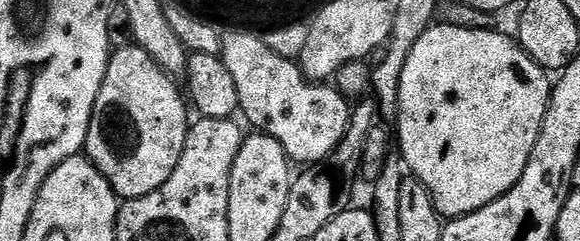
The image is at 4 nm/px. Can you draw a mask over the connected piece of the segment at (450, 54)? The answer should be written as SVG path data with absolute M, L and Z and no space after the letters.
M438 22L429 27L420 35L419 40L412 46L411 53L404 63L404 70L400 75L399 84L399 108L396 128L398 128L398 140L396 136L396 148L402 151L402 160L411 168L413 179L419 180L433 198L436 210L443 218L455 216L467 216L508 194L520 182L520 174L524 174L524 166L528 166L528 158L532 154L532 146L536 146L536 138L542 132L542 123L546 108L550 105L552 80L546 69L540 67L533 58L519 46L517 39L505 36L499 30L489 28L461 28L460 26L448 26Z

